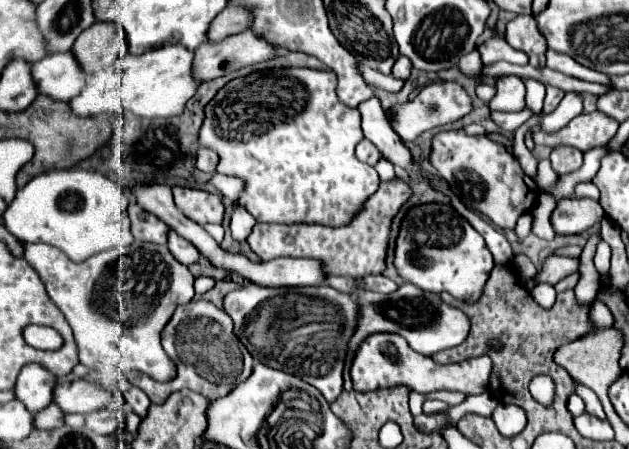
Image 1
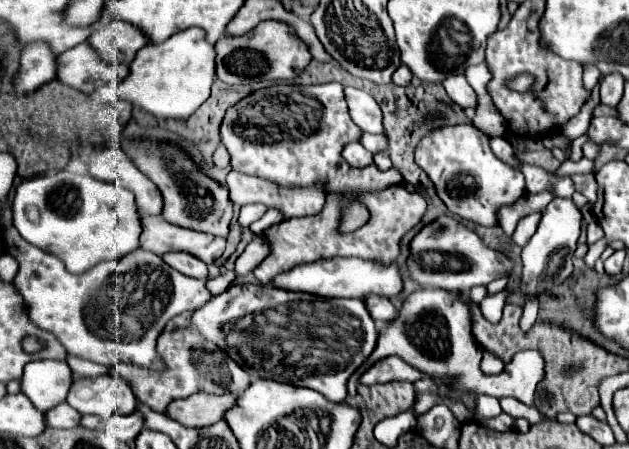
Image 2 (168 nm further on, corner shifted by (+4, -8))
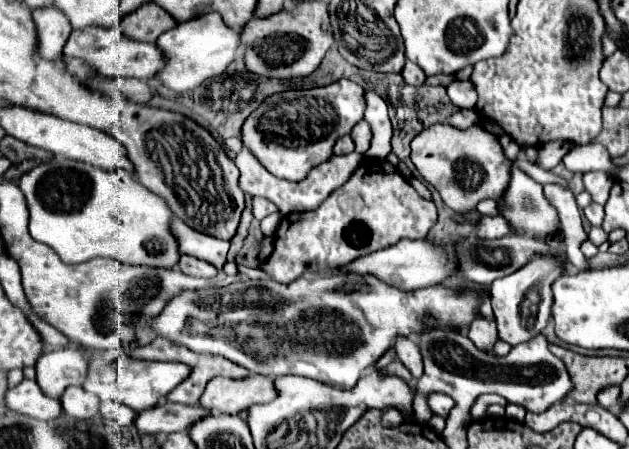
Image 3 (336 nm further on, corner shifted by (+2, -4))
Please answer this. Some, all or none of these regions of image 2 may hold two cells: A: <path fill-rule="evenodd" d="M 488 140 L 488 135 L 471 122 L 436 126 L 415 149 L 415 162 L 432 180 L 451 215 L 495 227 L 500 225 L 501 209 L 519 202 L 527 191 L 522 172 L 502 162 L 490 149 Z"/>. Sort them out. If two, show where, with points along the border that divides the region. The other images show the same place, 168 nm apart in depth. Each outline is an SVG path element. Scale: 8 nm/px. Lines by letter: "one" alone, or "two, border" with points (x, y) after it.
A: one

